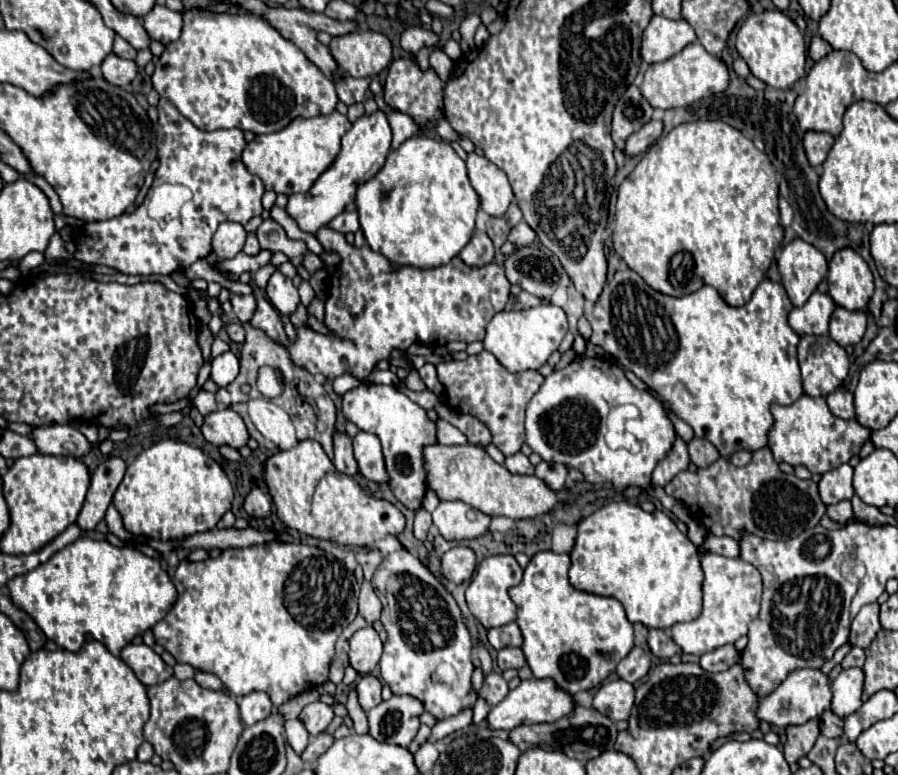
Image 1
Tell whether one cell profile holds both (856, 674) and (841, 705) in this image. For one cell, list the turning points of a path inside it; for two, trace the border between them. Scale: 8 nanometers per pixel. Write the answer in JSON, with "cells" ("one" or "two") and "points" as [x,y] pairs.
{"cells":"one","points":[[854,690]]}

